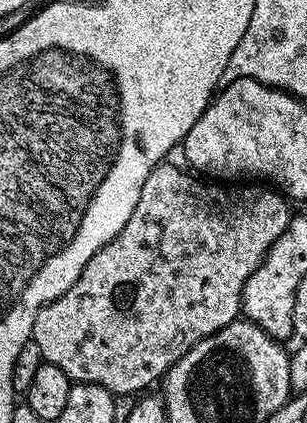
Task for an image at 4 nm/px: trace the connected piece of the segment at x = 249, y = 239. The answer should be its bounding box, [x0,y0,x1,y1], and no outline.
[31,163,290,395]

